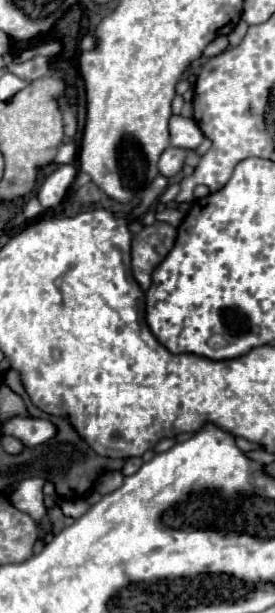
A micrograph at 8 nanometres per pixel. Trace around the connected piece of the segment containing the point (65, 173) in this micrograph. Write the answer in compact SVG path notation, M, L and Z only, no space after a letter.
M63 165L63 167L55 169L43 181L43 185L39 187L39 193L37 193L43 209L53 211L53 209L57 209L61 205L61 201L65 199L75 175L77 175L77 167L75 165Z

